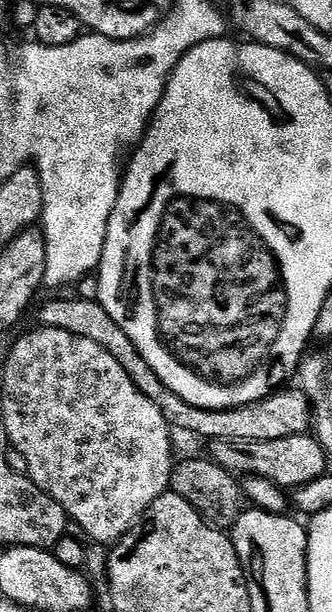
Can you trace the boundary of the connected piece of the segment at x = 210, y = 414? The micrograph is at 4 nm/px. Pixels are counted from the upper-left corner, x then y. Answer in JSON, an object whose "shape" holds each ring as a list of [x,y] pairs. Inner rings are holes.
{"shape":[[[63,297],[60,301],[47,301],[39,309],[38,324],[48,329],[60,329],[73,335],[81,335],[85,339],[93,339],[93,343],[105,347],[105,351],[109,351],[109,355],[113,355],[113,359],[117,359],[117,363],[125,367],[125,375],[129,375],[133,383],[137,383],[141,395],[146,395],[148,399],[153,399],[153,403],[157,403],[157,411],[165,415],[172,430],[179,432],[180,429],[181,432],[192,433],[195,437],[207,437],[208,442],[289,439],[293,435],[312,432],[313,406],[299,387],[284,387],[257,403],[249,403],[236,409],[202,409],[193,407],[193,403],[185,403],[181,395],[173,395],[173,391],[169,391],[169,387],[165,387],[165,383],[157,379],[149,363],[145,363],[137,347],[133,347],[133,339],[129,339],[129,335],[125,335],[125,331],[117,327],[117,323],[113,323],[113,315],[109,315],[109,311],[105,311],[105,307],[98,300],[82,301],[79,297]]]}

